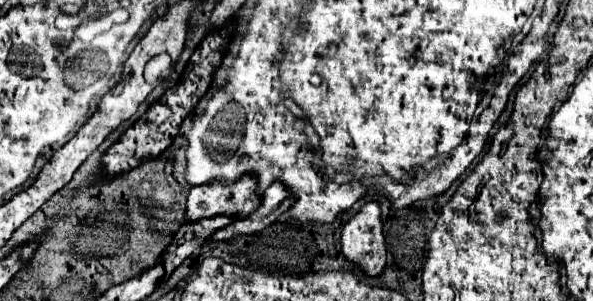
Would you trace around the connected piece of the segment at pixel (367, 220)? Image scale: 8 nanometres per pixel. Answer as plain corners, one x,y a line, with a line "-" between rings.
367,203
343,227
341,253
367,277
377,277
383,273
387,247
381,227
381,209
377,203

